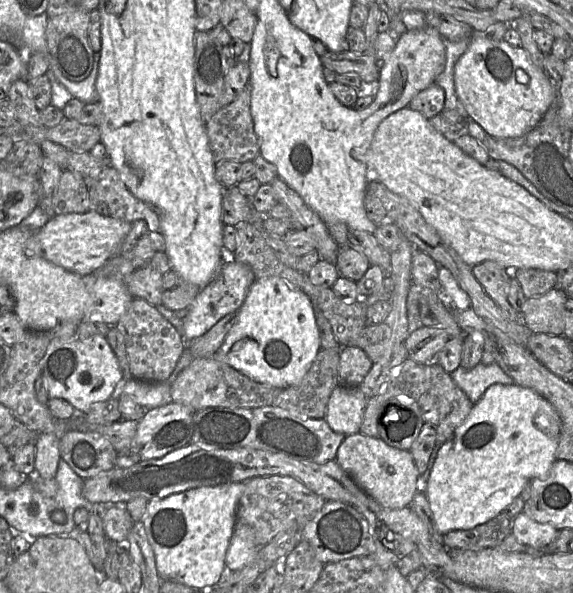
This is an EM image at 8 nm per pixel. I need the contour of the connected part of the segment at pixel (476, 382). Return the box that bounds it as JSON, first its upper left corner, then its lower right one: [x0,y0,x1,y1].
[450,362,515,404]

